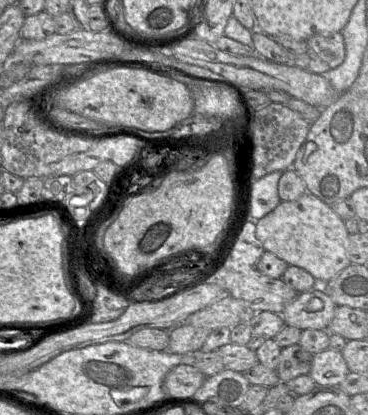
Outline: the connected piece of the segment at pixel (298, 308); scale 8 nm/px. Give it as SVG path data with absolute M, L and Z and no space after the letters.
M323 286L298 293L281 313L285 325L300 330L327 330L337 305L323 292Z

